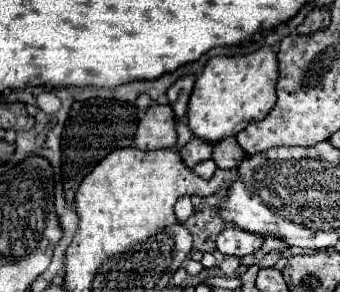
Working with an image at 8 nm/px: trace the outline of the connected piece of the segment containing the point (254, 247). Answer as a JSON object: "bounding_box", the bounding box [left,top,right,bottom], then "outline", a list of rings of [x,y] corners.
{"bounding_box":[216,228,266,258],"outline":[[[226,228],[224,232],[220,232],[216,246],[222,254],[234,254],[242,258],[246,254],[258,252],[264,240],[266,236],[254,236],[254,232],[246,232],[240,228]]]}

